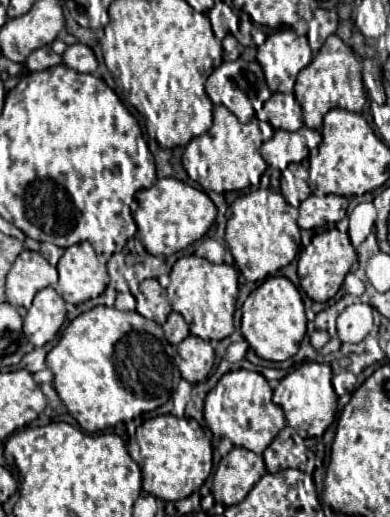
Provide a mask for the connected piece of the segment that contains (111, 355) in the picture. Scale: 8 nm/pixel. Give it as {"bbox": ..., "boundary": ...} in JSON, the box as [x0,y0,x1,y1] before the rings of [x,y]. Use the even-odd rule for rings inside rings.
{"bbox":[47,305,173,433],"boundary":[[[97,305],[93,307],[91,311],[85,311],[81,313],[77,319],[73,319],[69,323],[69,327],[63,331],[59,343],[47,353],[47,367],[53,371],[55,375],[55,381],[53,381],[53,387],[57,389],[61,401],[65,403],[69,415],[81,425],[81,429],[89,431],[89,433],[97,433],[97,431],[103,431],[103,429],[109,429],[109,427],[115,427],[117,423],[121,421],[133,421],[135,417],[143,415],[143,413],[149,413],[149,411],[155,411],[157,407],[165,405],[171,395],[173,395],[173,363],[171,363],[171,357],[165,353],[163,345],[161,345],[161,337],[163,337],[163,331],[161,331],[161,325],[155,323],[155,321],[149,321],[145,317],[141,317],[137,311],[117,311],[113,307],[103,307],[103,305]]]}

